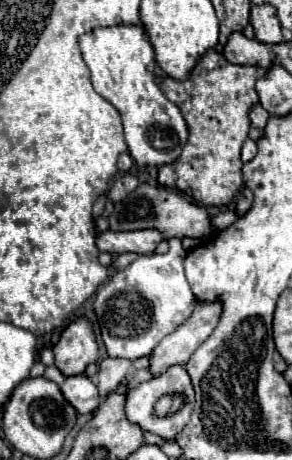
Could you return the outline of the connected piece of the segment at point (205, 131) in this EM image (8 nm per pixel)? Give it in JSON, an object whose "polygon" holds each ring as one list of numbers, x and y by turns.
{"polygon":[[208,50,190,72,190,78,176,80,164,76,160,80,160,90,180,108,190,130,180,158,158,168,158,182,162,186,180,190,204,206,222,206,232,202,234,194,242,188,240,148,248,138,248,110,258,102,254,84,262,74,264,70,258,66,230,64,216,50]]}

